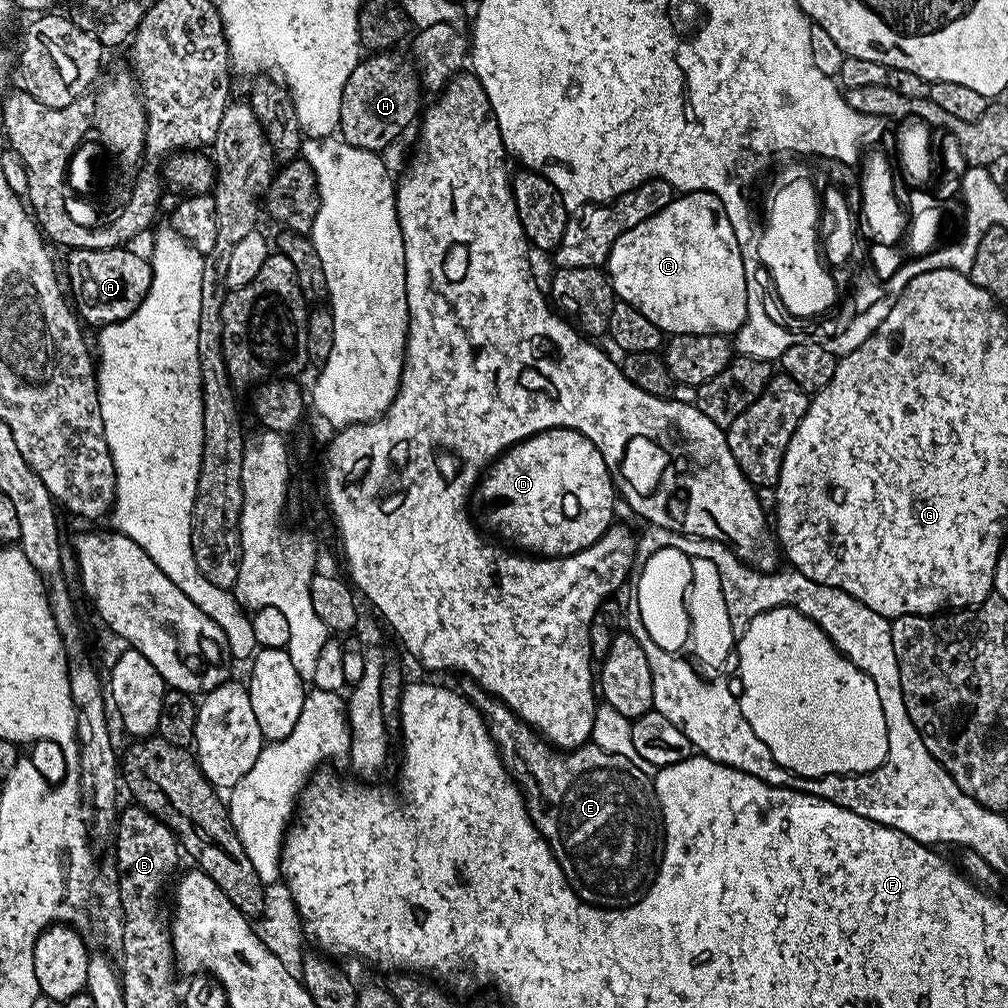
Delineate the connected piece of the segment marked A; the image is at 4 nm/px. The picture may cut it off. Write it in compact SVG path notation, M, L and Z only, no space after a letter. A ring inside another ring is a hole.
M128 246L118 248L73 248L67 253L68 280L66 276L66 288L70 293L71 303L74 305L79 319L85 325L116 324L119 320L130 318L130 314L134 314L134 310L138 310L138 306L146 298L152 281L152 265L145 257L143 260L138 253L131 252L130 249L131 247Z

